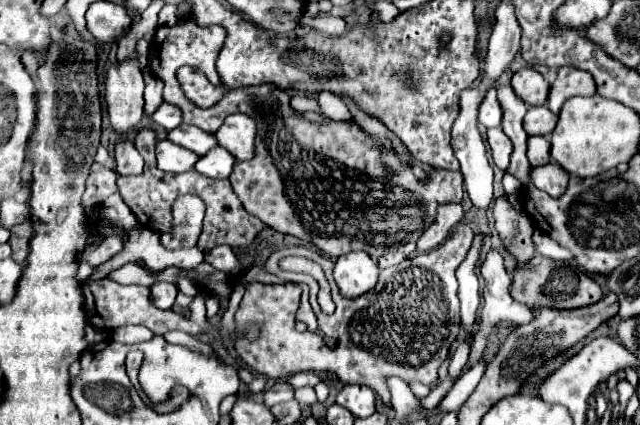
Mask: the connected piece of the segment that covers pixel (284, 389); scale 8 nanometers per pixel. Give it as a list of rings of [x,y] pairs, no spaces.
[[[277,381],[269,391],[265,391],[265,405],[267,407],[273,407],[277,403],[283,403],[283,401],[291,401],[293,399],[293,393],[295,393],[295,387],[289,383],[289,381]]]

